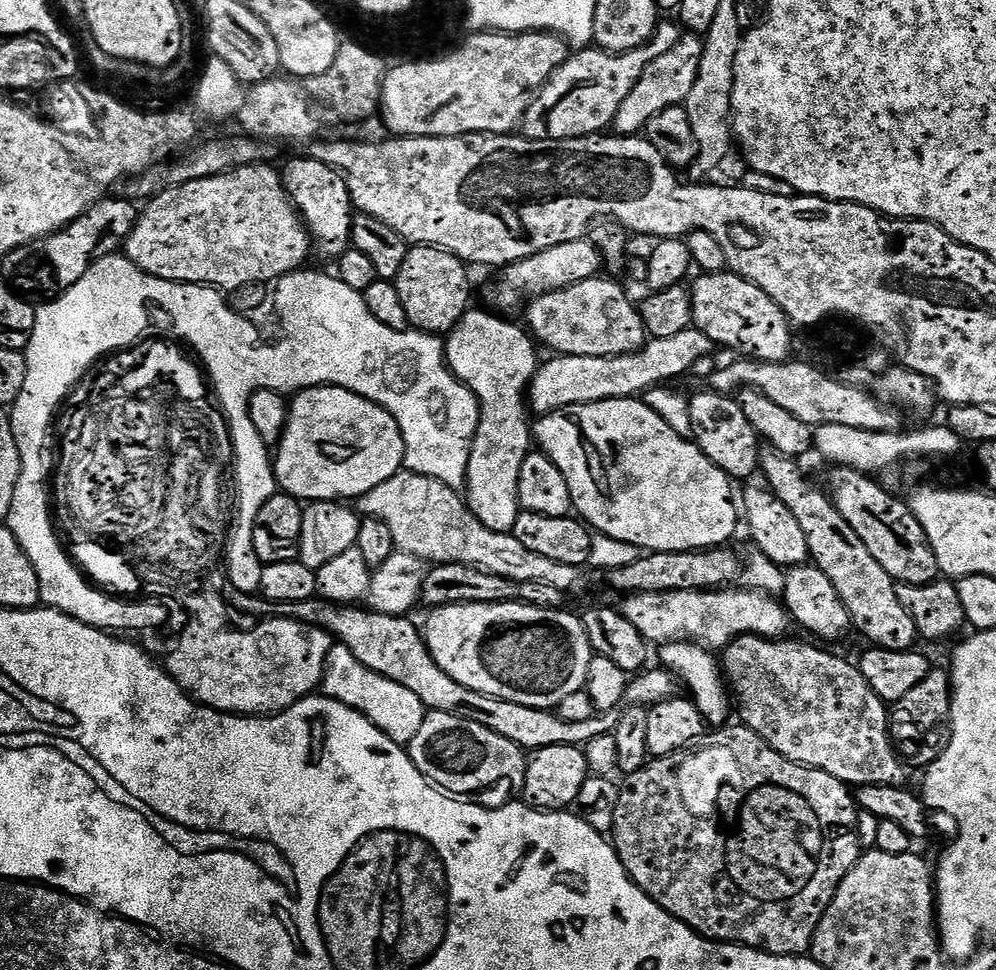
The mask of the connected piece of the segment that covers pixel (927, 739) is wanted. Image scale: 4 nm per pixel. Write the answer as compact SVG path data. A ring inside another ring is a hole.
M940 666L933 667L906 698L902 698L896 704L891 705L890 714L906 714L898 720L898 724L890 724L892 743L895 746L902 746L899 755L909 765L912 764L919 770L927 769L933 764L948 747L950 725L952 722L952 677L947 671L944 672Z

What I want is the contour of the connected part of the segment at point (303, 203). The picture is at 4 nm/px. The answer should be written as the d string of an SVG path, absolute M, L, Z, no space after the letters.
M301 154L297 160L290 161L282 168L282 179L288 199L314 237L315 247L317 244L324 256L339 258L343 255L344 249L350 244L354 215L352 195L343 174L337 168L326 166L326 162L318 162L313 156Z

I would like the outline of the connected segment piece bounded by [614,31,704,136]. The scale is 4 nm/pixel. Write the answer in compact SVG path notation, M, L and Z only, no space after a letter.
M685 31L678 40L678 46L674 46L674 50L650 62L646 74L638 78L638 86L634 86L626 102L618 106L618 114L614 121L615 131L622 136L635 136L643 133L650 118L654 118L654 114L662 114L662 110L667 108L681 107L694 87L694 78L698 78L698 66L702 63L703 49L703 35Z

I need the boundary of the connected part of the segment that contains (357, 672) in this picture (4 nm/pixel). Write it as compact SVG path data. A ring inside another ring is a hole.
M339 642L333 643L328 655L322 692L329 700L336 700L362 714L371 724L378 726L382 734L386 734L395 744L401 746L408 745L414 734L418 734L426 715L424 703L422 698L418 698L418 694L406 690L406 686L398 686L398 682L390 682L390 678L382 674L374 674L374 670L362 666L362 662L354 658L351 650Z

